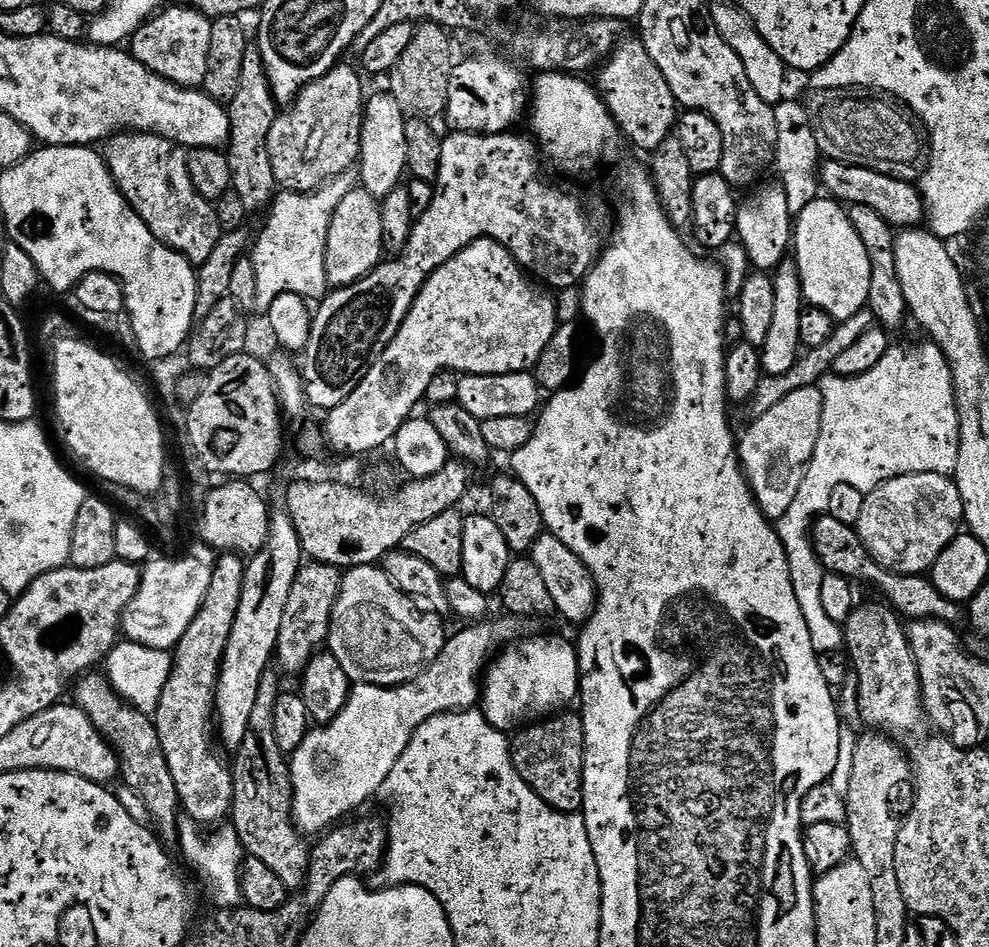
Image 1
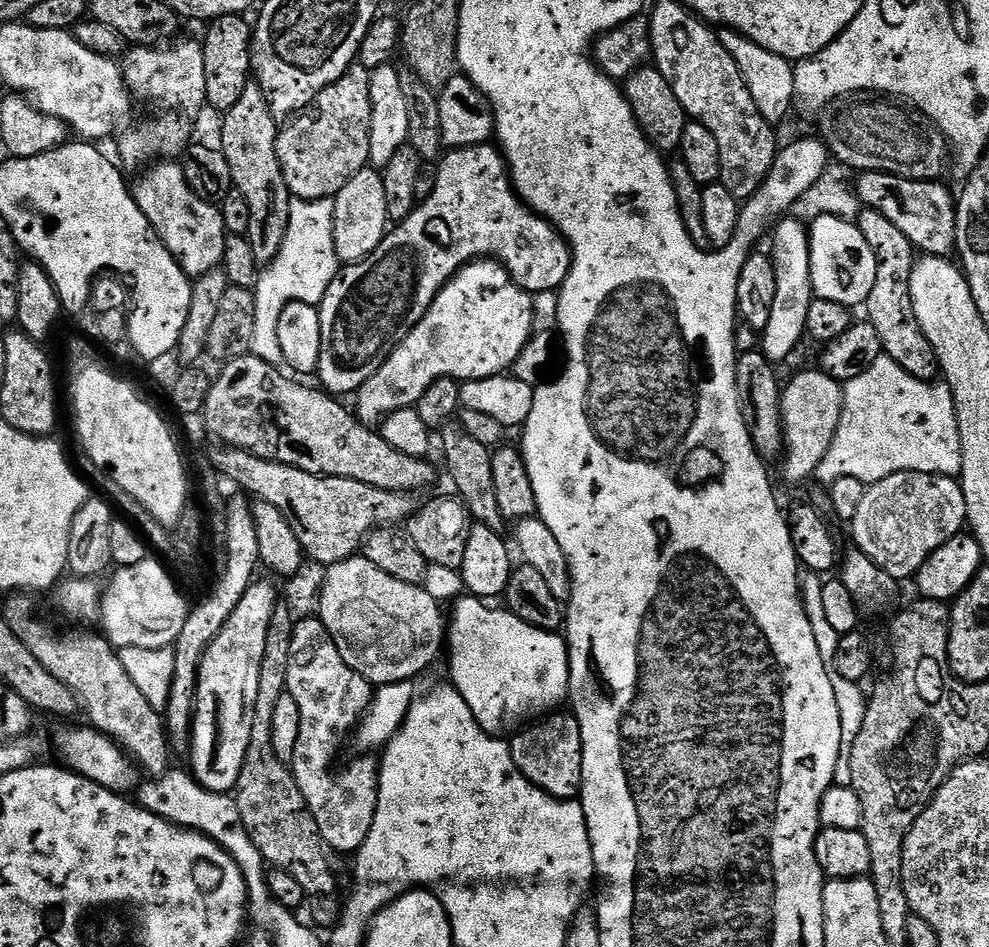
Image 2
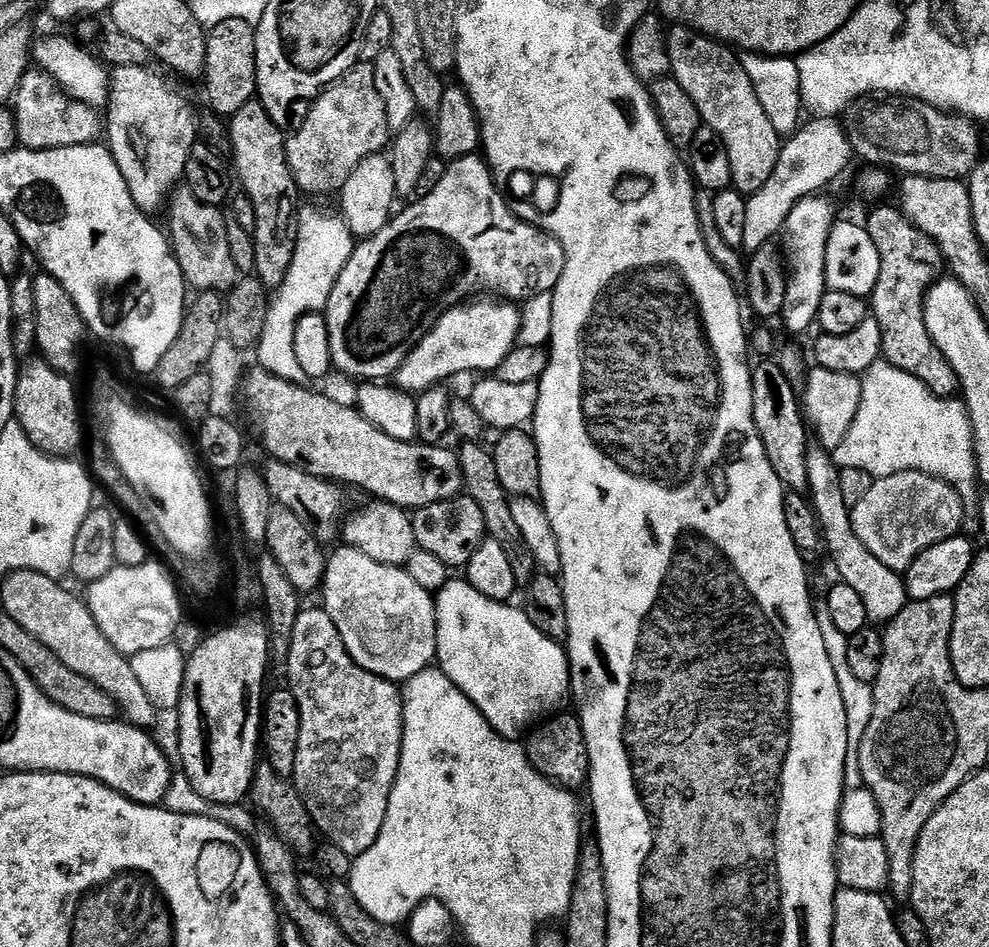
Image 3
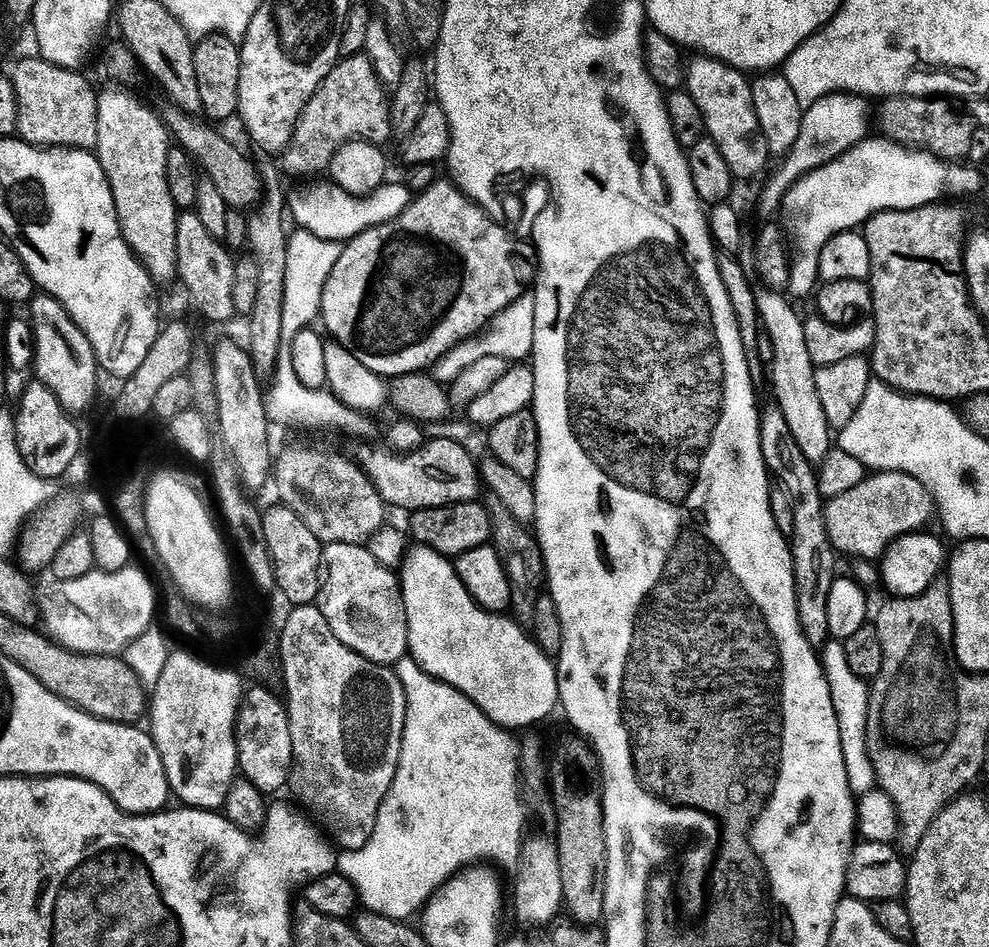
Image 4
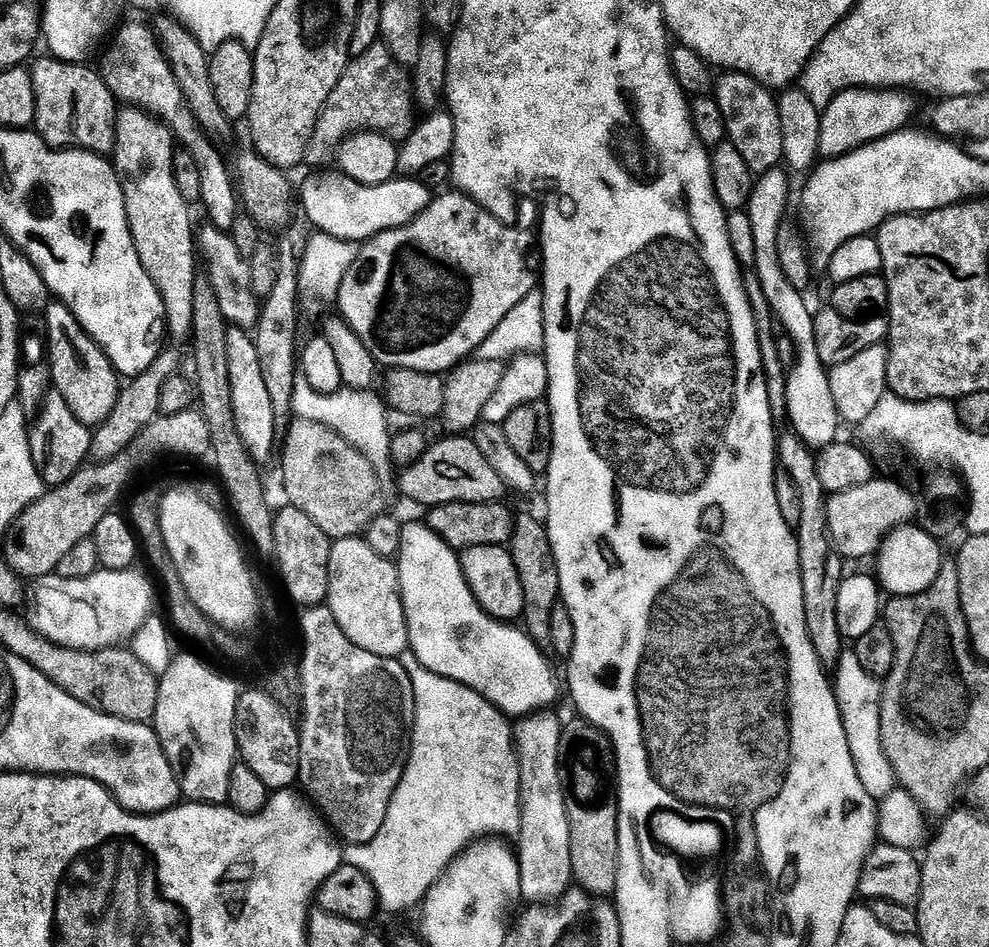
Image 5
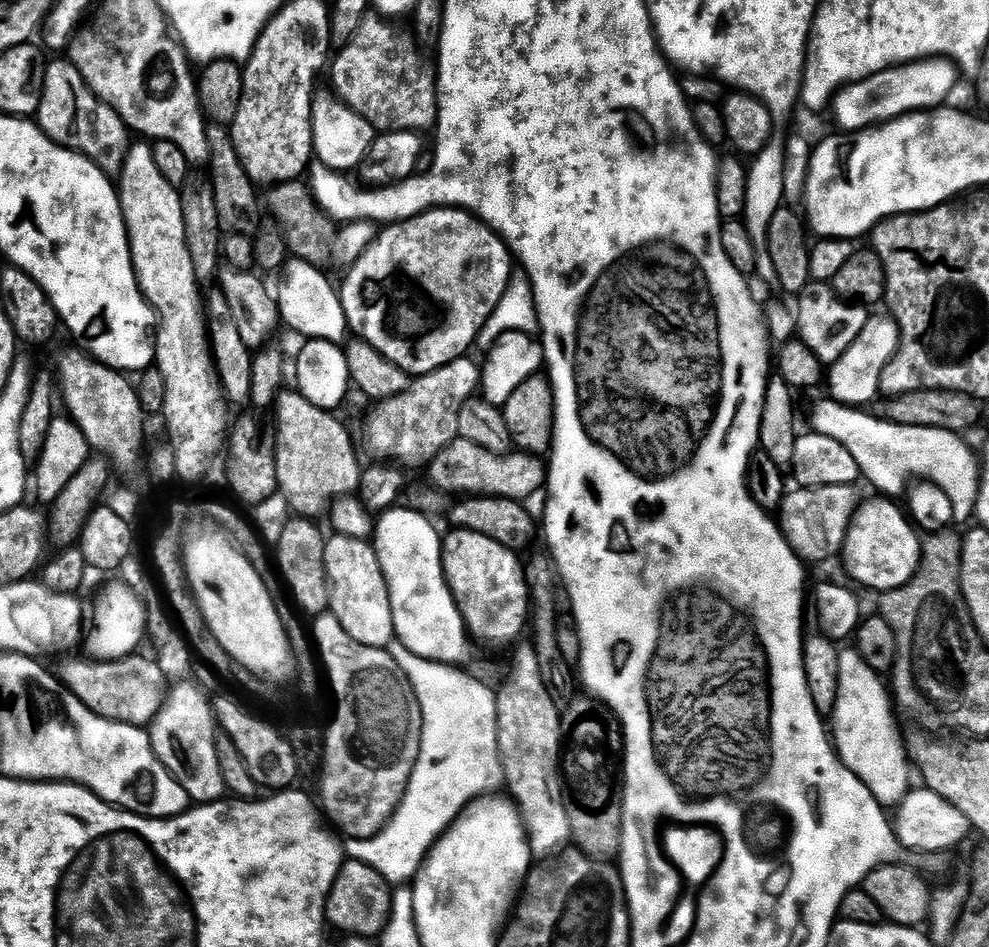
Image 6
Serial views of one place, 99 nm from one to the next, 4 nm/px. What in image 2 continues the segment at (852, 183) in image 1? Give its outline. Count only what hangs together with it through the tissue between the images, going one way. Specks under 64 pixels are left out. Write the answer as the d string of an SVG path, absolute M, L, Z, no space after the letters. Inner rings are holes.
M865 172L855 181L854 189L861 205L874 209L892 222L914 249L929 256L948 258L953 255L957 247L957 201L948 193L944 182L907 180L885 172Z

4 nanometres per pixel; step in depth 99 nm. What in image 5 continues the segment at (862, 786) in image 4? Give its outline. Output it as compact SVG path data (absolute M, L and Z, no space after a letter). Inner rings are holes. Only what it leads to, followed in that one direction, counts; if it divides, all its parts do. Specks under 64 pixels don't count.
M848 650L841 654L840 665L836 668L836 706L850 754L854 758L854 766L858 770L858 778L862 786L866 786L866 794L870 794L876 802L884 800L898 788L896 775L890 766L890 758L886 758L886 750L882 750L881 691L881 681L862 670L862 662L858 662L855 651Z

